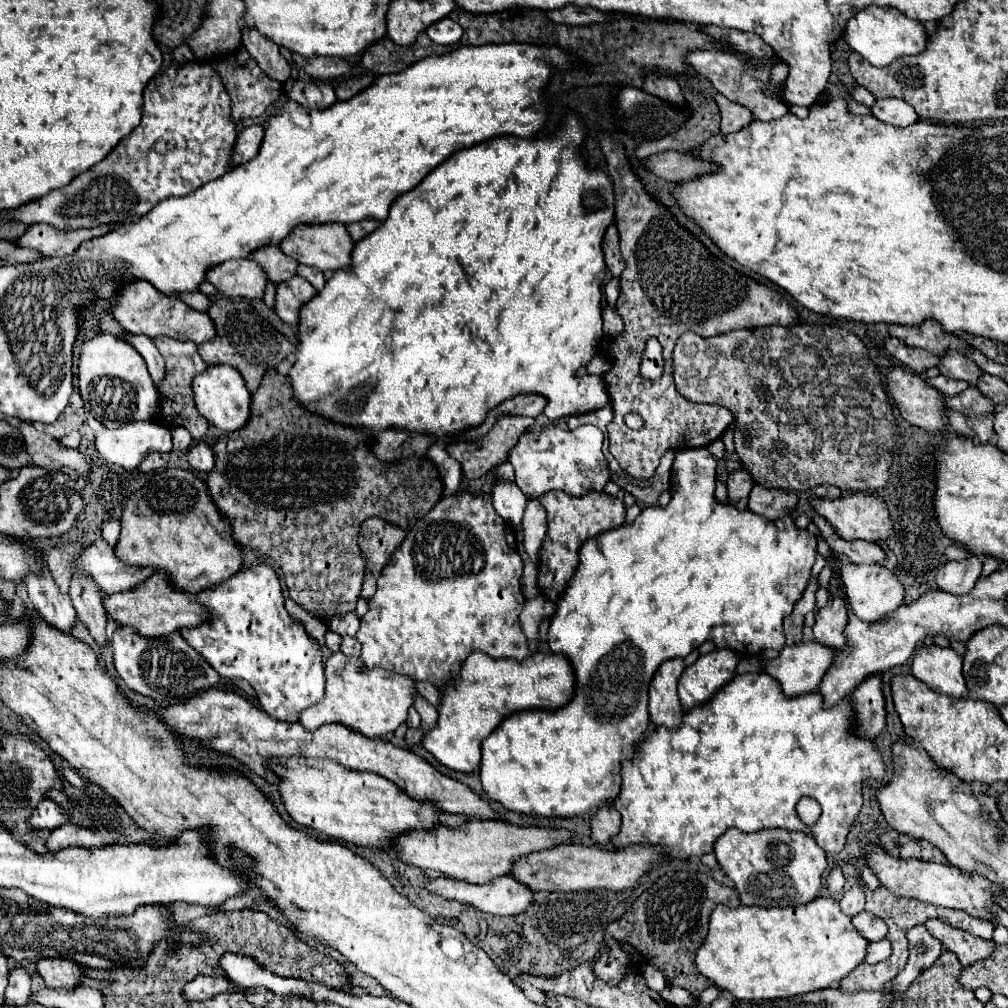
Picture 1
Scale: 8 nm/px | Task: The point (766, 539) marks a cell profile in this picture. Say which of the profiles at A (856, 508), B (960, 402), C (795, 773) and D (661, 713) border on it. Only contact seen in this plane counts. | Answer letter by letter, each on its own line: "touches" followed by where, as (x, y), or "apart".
A: apart
B: apart
C: touches (620, 767)
D: touches (651, 680)

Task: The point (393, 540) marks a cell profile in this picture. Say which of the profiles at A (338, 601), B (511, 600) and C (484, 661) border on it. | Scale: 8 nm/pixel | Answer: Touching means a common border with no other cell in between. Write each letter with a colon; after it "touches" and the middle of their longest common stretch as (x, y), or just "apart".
A: touches (361, 548)
B: touches (385, 565)
C: apart

